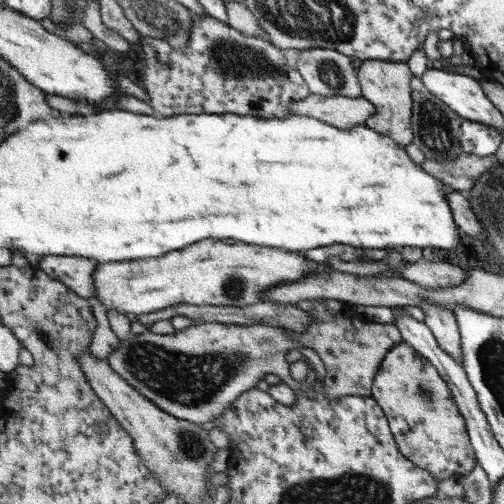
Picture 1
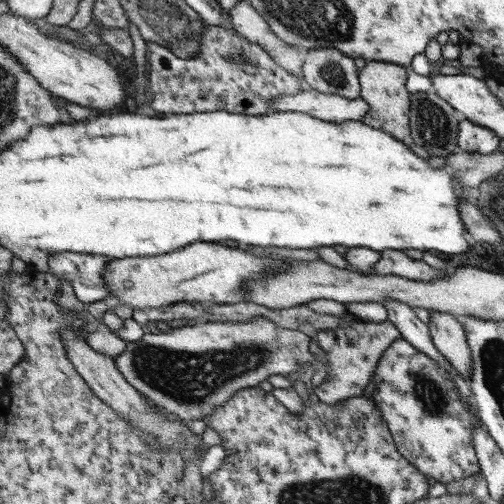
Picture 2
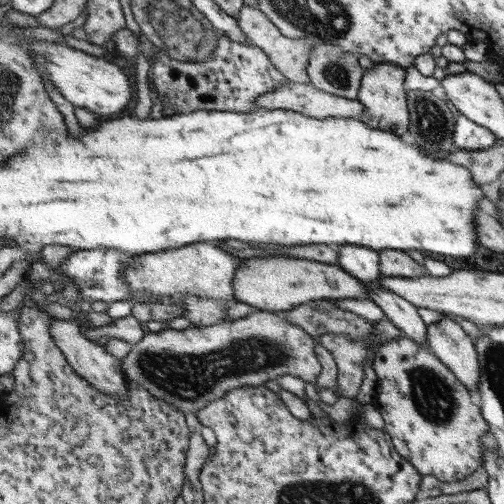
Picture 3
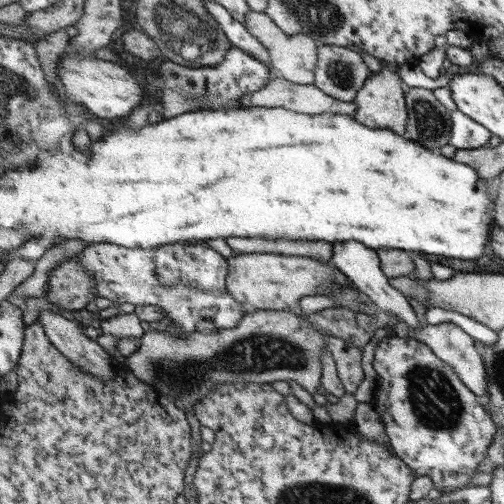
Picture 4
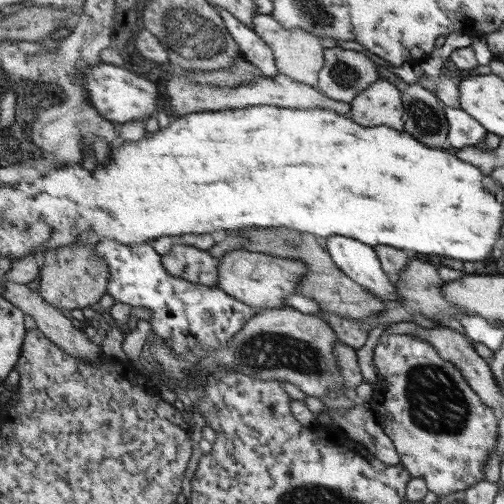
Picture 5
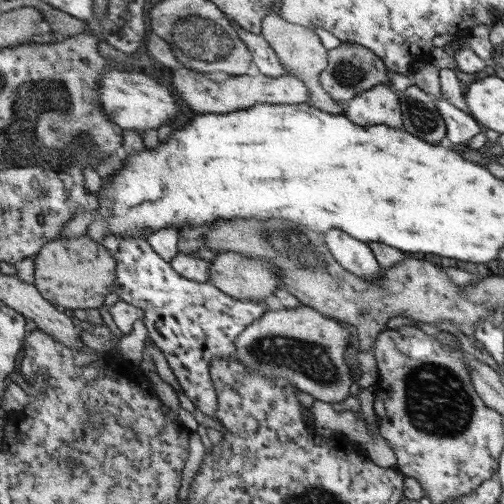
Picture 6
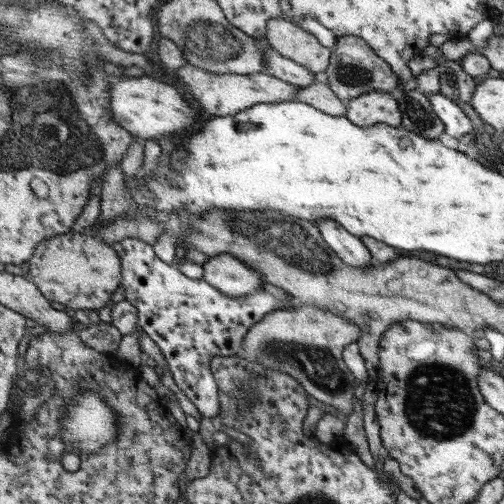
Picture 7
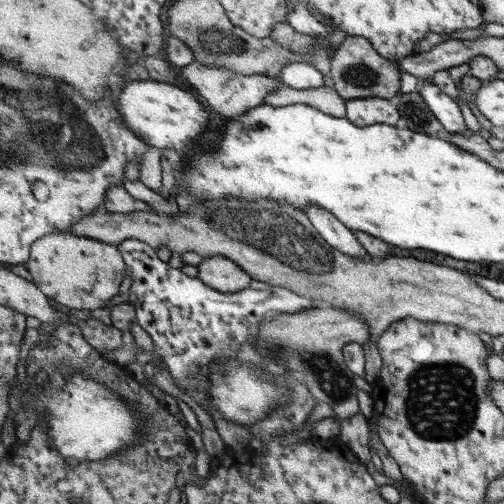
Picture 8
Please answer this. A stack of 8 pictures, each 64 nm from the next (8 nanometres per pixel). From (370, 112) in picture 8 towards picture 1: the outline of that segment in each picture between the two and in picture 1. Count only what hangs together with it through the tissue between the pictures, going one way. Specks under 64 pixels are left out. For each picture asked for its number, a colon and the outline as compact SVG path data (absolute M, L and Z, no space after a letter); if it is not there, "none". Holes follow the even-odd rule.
1: M369 60L363 62L359 72L359 80L363 86L363 96L369 98L369 102L373 102L377 106L373 120L367 122L367 126L371 130L377 130L385 136L391 136L393 140L397 140L397 144L401 144L403 148L407 144L415 142L415 132L413 132L413 70L409 64L405 62L383 62L383 60Z
2: M367 62L361 70L361 84L363 94L361 98L371 104L369 114L365 116L363 124L393 134L397 140L405 140L413 136L411 130L411 112L413 112L413 92L409 90L409 68L401 64L381 64L381 62Z
3: M375 64L363 76L363 88L359 100L367 106L365 116L359 118L367 126L373 126L375 130L395 132L399 136L409 132L411 112L409 112L409 90L405 88L405 68L395 64Z
4: M385 68L379 72L379 74L373 74L365 86L359 90L359 96L355 98L355 104L359 104L357 108L357 116L355 120L369 126L369 128L387 128L387 130L393 130L397 134L405 134L407 128L409 128L409 102L407 102L407 88L403 84L403 78L401 78L401 72L397 70L391 70L391 68Z
5: M379 78L373 86L363 90L353 104L349 118L365 128L387 126L397 132L405 132L405 96L403 88L397 88L387 78Z
6: M381 84L351 100L347 116L357 126L373 128L377 124L385 124L401 130L405 128L405 114L401 108L401 94L391 86Z
7: M389 92L363 94L347 102L347 108L349 108L347 118L361 128L371 128L375 124L389 124L393 128L401 128L403 114L401 114L401 102L397 100L397 96L399 94L389 94Z

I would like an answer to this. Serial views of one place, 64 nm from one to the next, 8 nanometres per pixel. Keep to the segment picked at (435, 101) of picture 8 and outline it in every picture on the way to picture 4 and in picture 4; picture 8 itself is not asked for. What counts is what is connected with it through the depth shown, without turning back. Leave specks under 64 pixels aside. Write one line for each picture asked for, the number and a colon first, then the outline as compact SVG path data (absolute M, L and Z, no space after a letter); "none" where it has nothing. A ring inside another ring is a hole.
4: M459 110L457 112L451 112L451 120L453 120L451 146L455 150L475 150L475 148L483 148L493 138L493 132L489 132L483 124L475 122L473 118L465 116Z
5: M445 108L447 120L451 124L451 134L449 134L449 142L451 148L467 148L467 146L475 146L481 140L485 140L487 130L471 116L467 114L463 108Z
6: M437 98L439 104L439 112L447 122L447 130L449 130L449 140L457 146L457 144L467 144L471 142L471 138L475 138L477 134L481 134L481 126L477 124L473 114L463 112L461 108L457 108L455 104L451 104L445 98Z
7: M435 92L435 94L429 94L433 106L435 106L435 112L437 116L441 118L441 122L447 126L447 134L453 136L453 138L463 138L465 134L471 134L475 132L475 126L471 122L471 118L467 118L467 114L463 112L463 108L453 102L451 98Z

